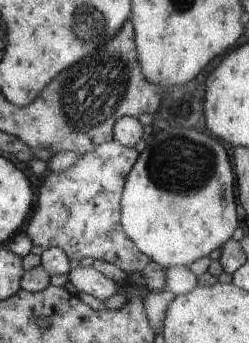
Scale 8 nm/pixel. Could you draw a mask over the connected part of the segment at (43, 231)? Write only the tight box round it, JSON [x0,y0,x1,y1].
[26,141,166,292]

